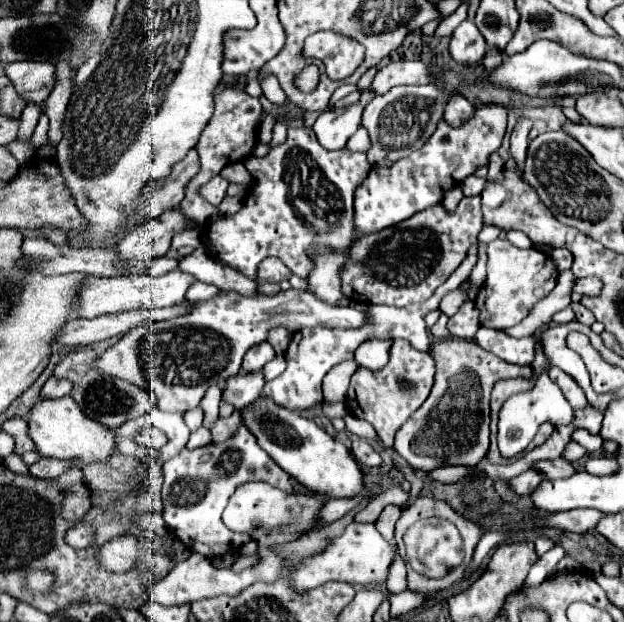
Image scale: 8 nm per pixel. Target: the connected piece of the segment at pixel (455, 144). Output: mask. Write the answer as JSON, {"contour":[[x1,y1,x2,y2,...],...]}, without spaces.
{"contour":[[483,105,473,111,473,119,461,127,449,127,441,121,431,139,409,157,397,161,391,167,373,167,367,179,355,191,355,231,357,237,367,233,377,233,385,227,397,225,411,215,441,203,445,187,457,185,469,177,475,167,487,165,487,157,501,145,507,127,507,107,505,105]]}

